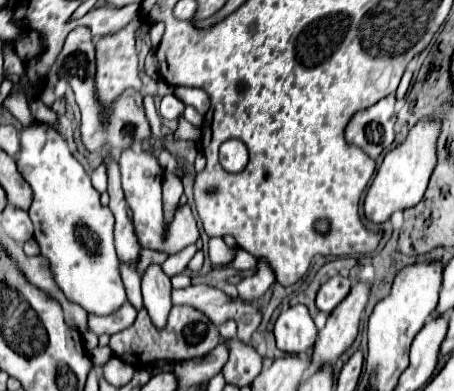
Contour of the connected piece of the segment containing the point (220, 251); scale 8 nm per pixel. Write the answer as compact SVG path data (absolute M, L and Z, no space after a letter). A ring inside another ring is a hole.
M212 237L208 240L208 254L210 261L216 262L216 265L227 264L233 258L233 250L228 248L220 237Z

